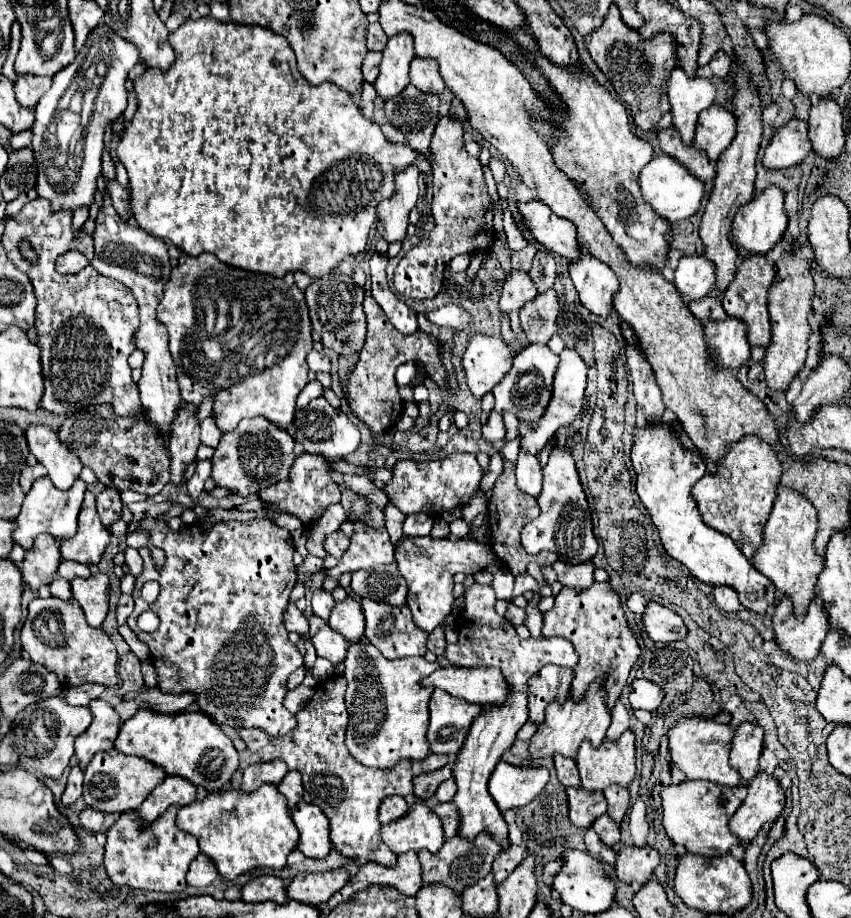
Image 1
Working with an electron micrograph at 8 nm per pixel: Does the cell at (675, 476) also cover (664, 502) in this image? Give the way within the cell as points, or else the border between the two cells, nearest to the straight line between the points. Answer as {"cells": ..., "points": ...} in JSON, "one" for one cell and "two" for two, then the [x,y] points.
{"cells":"one","points":[[664,487]]}

